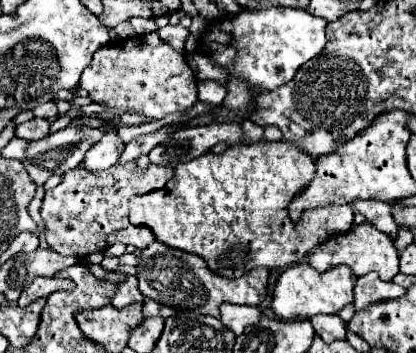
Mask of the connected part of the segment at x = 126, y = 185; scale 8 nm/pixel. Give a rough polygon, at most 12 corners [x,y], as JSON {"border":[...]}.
{"border":[[134,162],[82,166],[46,190],[46,242],[84,258],[114,242],[146,248],[128,198],[174,170]]}

